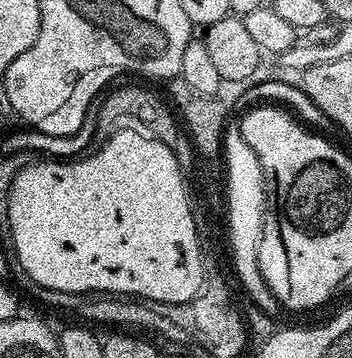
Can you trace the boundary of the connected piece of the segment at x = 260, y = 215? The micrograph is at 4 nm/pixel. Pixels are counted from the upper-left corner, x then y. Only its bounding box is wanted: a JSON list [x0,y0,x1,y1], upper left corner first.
[222,121,282,320]

